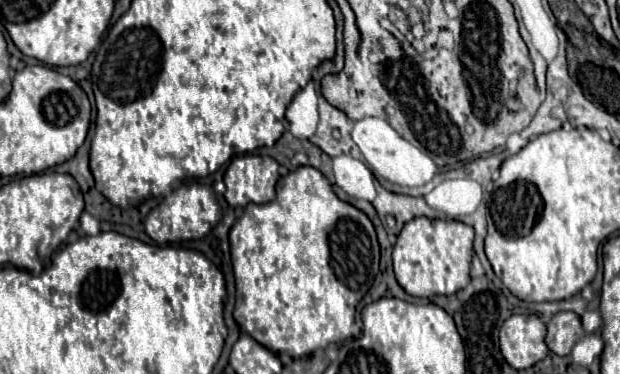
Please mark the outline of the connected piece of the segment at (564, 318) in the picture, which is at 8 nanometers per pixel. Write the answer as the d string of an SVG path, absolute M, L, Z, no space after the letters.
M557 312L547 324L547 346L557 356L569 356L571 348L585 338L585 328L575 312Z

